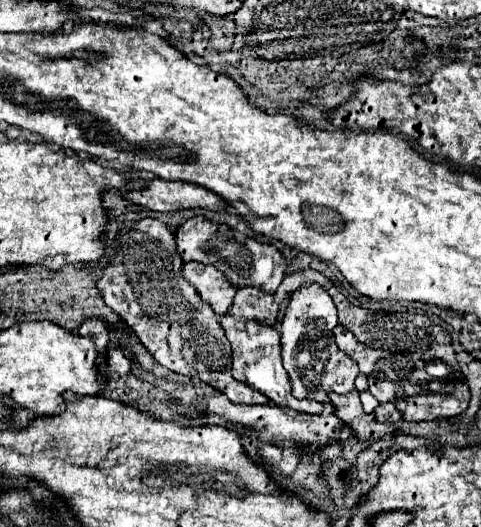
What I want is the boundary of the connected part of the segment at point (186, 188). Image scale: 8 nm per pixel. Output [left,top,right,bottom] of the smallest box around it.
[122,180,226,212]

